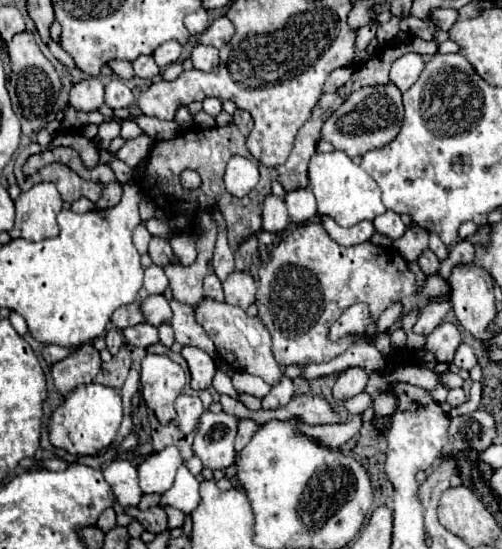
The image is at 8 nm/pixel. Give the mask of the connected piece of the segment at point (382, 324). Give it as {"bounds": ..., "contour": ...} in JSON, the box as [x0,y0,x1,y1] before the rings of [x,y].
{"bounds":[374,303,402,341],"contour":[[[395,303],[391,307],[387,308],[379,317],[377,321],[377,334],[374,341],[377,340],[378,335],[382,332],[389,331],[392,326],[400,319],[402,312],[401,303]]]}

